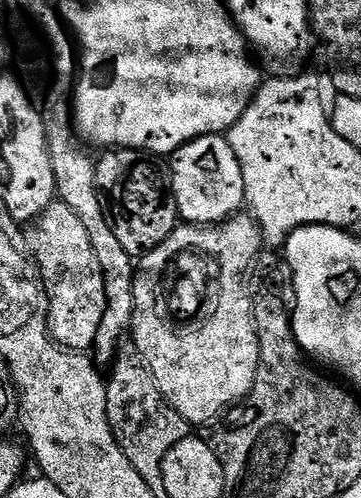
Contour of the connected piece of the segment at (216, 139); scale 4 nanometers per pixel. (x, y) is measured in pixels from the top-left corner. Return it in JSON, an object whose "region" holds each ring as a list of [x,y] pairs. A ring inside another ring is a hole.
{"region":[[[205,134],[174,151],[172,161],[170,181],[174,183],[178,216],[183,223],[213,226],[215,222],[235,217],[243,209],[246,200],[244,172],[240,172],[238,162],[228,160],[225,137]]]}

